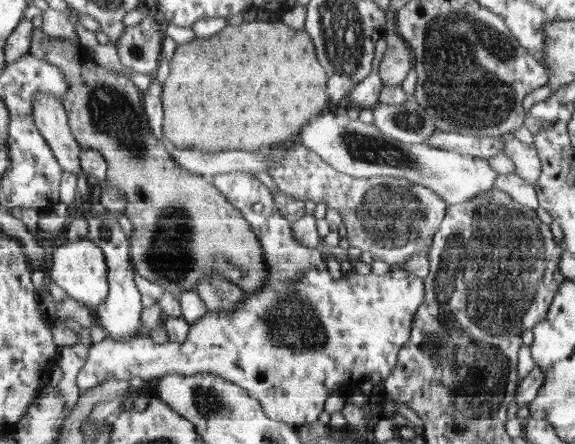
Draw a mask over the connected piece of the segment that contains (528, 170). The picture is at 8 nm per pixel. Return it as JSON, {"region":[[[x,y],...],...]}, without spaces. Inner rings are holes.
{"region":[[[506,132],[500,137],[504,142],[504,154],[508,155],[516,163],[517,174],[527,182],[535,185],[543,170],[543,164],[535,145],[520,142],[514,136],[514,132]]]}

